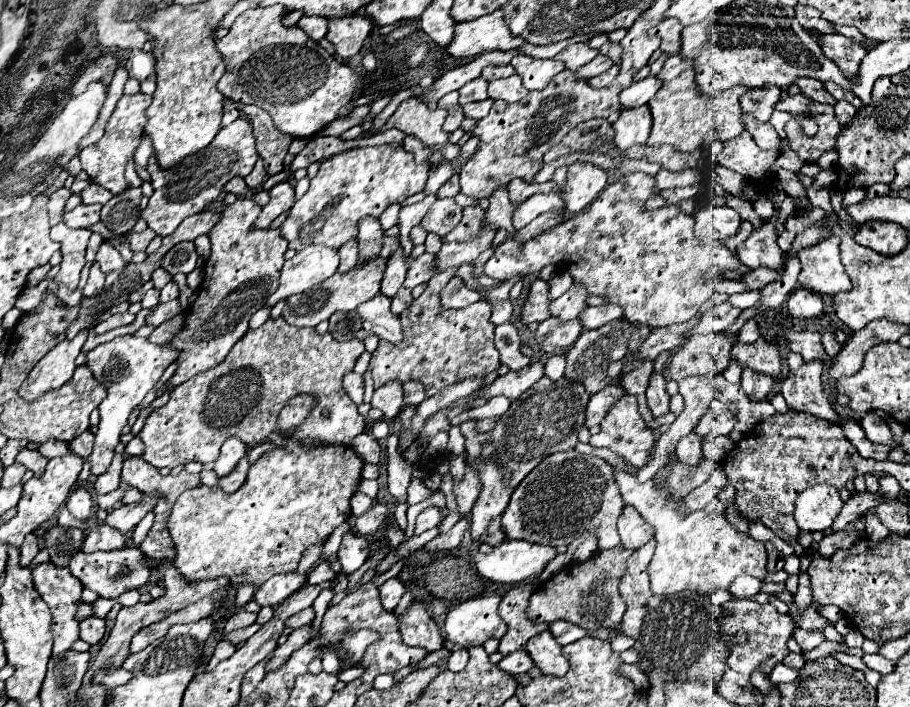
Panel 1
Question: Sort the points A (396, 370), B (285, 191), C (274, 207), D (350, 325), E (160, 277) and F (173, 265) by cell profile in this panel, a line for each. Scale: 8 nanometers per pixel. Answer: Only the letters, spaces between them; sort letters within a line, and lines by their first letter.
A
B C
D
E
F

